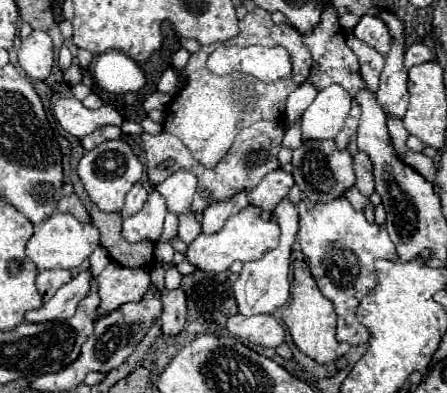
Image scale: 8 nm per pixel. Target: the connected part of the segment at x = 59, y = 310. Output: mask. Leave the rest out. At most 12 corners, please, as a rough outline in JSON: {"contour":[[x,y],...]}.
{"contour":[[90,269],[60,287],[46,305],[28,311],[28,323],[62,321],[90,293]]}

